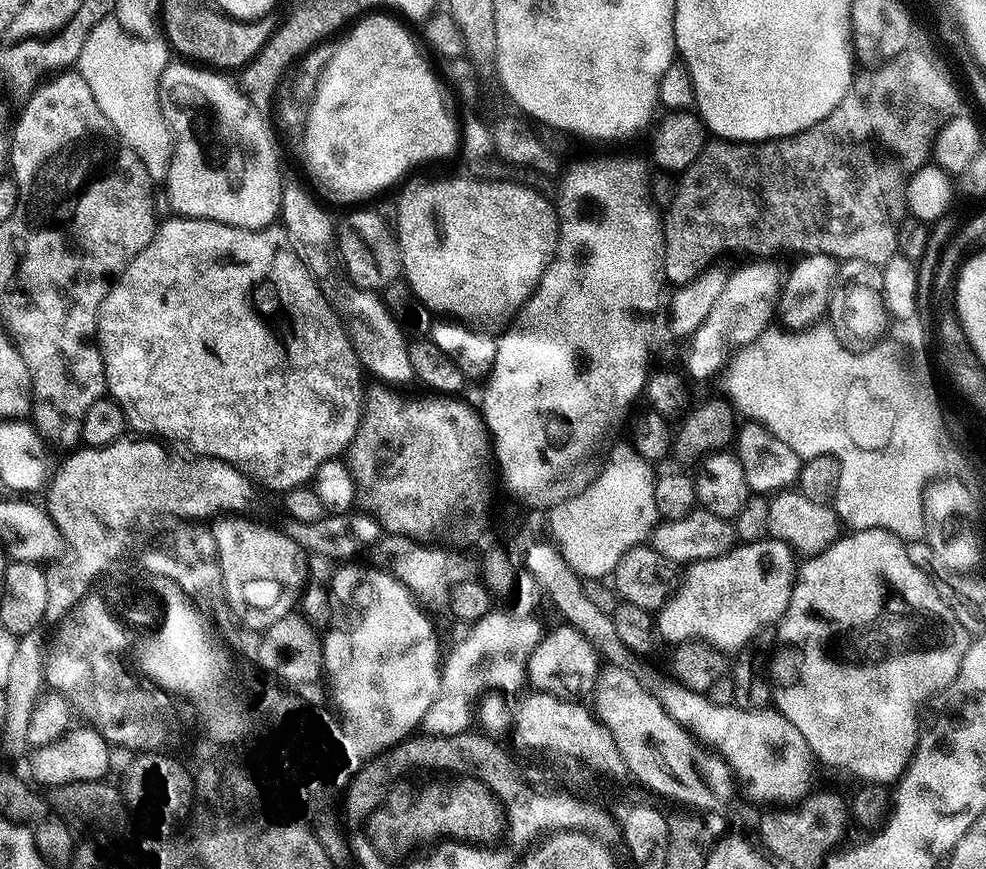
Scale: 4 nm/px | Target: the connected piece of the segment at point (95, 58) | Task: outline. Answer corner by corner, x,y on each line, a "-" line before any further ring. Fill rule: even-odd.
109,14
86,34
78,61
80,76
86,78
86,86
90,86
94,102
98,102
98,110
110,118
110,126
114,126
124,143
138,154
153,182
163,182
168,177
174,143
173,129
172,132
168,129
165,109
160,103
160,79
162,70
166,70
170,62
168,52
169,45
163,39
132,36
118,26
115,15

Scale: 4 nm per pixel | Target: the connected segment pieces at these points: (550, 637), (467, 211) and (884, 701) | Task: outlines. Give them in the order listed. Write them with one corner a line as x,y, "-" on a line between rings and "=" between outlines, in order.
564,622
561,625
561,628
552,628
549,632
547,629
529,653
527,683
533,684
531,687
535,691
557,696
559,700
587,697
595,687
596,673
600,668
596,647
571,624
=
469,174
469,176
428,176
425,180
411,180
409,179
399,189
401,192
395,197
398,206
398,220
394,225
394,235
400,245
400,266
403,279
408,281
408,285
412,288
416,298
422,301
429,312
433,314
445,312
448,315
445,317
455,318
469,326
507,325
516,313
524,307
525,302
534,295
540,284
542,274
556,257
560,222
556,218
553,201
551,199
547,200
542,193
535,192
534,189
527,188
524,184
512,184
511,179
477,178
475,175
=
861,528
849,531
848,534
849,536
841,535
817,556
807,557
803,561
804,565
795,569
790,600
783,618
774,628
776,649
773,650
772,661
768,664
768,680
772,683
771,703
777,712
783,714
786,722
791,722
798,729
798,734
806,738
808,748
819,763
821,760
832,768
841,768
869,785
892,786
903,776
916,752
918,713
937,692
954,682
954,674
958,674
958,666
962,666
962,658
966,658
970,635
968,636
967,626
960,621
963,619
949,606
945,593
937,587
929,573
910,562
910,557
906,554
906,543
899,536
881,528

